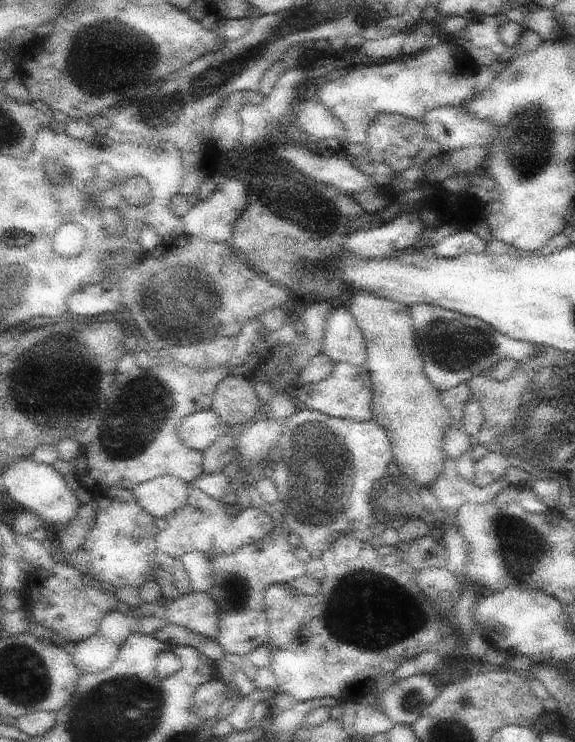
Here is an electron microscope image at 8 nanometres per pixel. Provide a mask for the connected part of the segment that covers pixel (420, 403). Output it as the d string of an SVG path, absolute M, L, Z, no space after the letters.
M363 290L353 295L348 307L365 340L365 365L370 371L373 388L372 414L378 424L390 432L394 462L403 474L432 490L447 459L443 436L450 426L451 416L442 402L441 392L426 376L410 309Z

